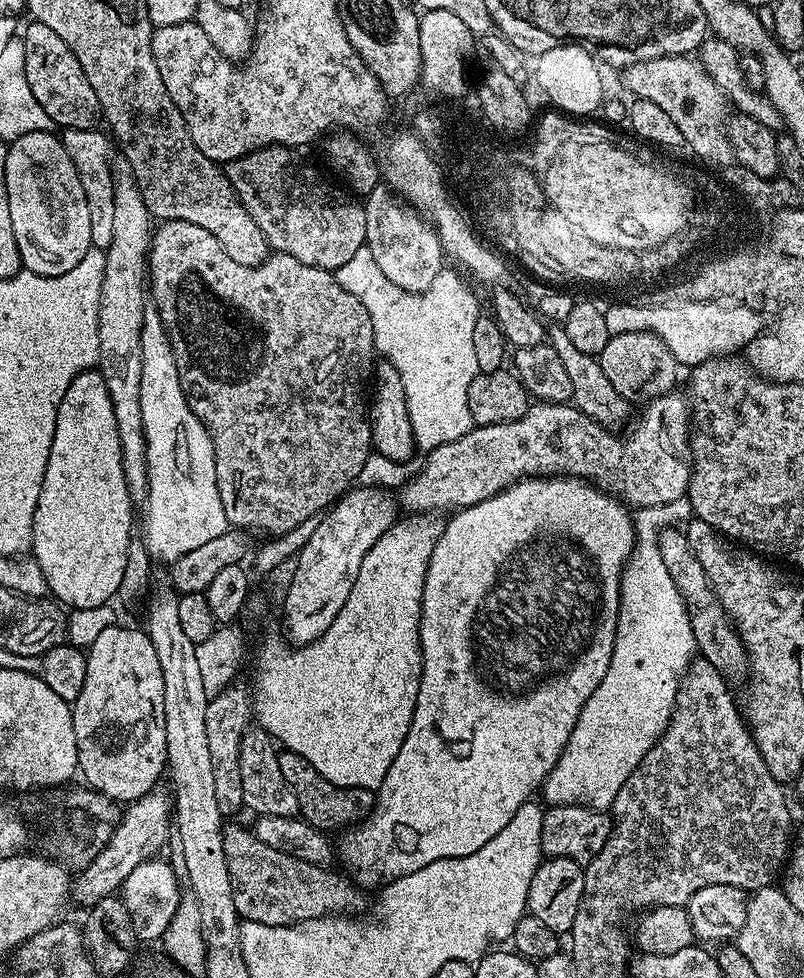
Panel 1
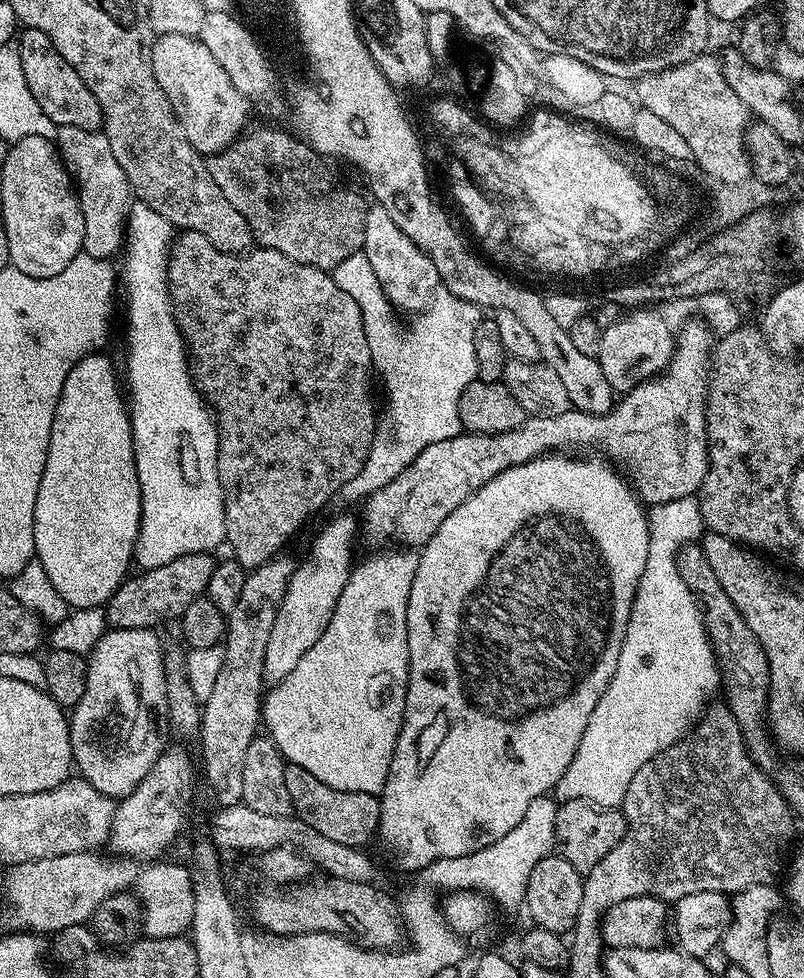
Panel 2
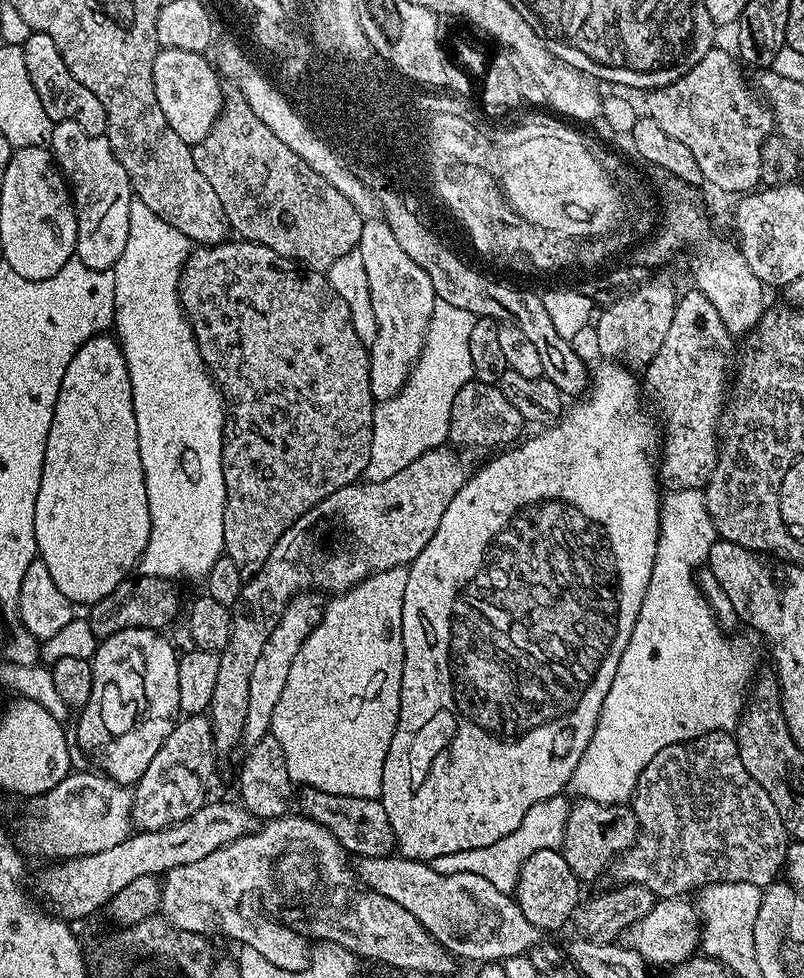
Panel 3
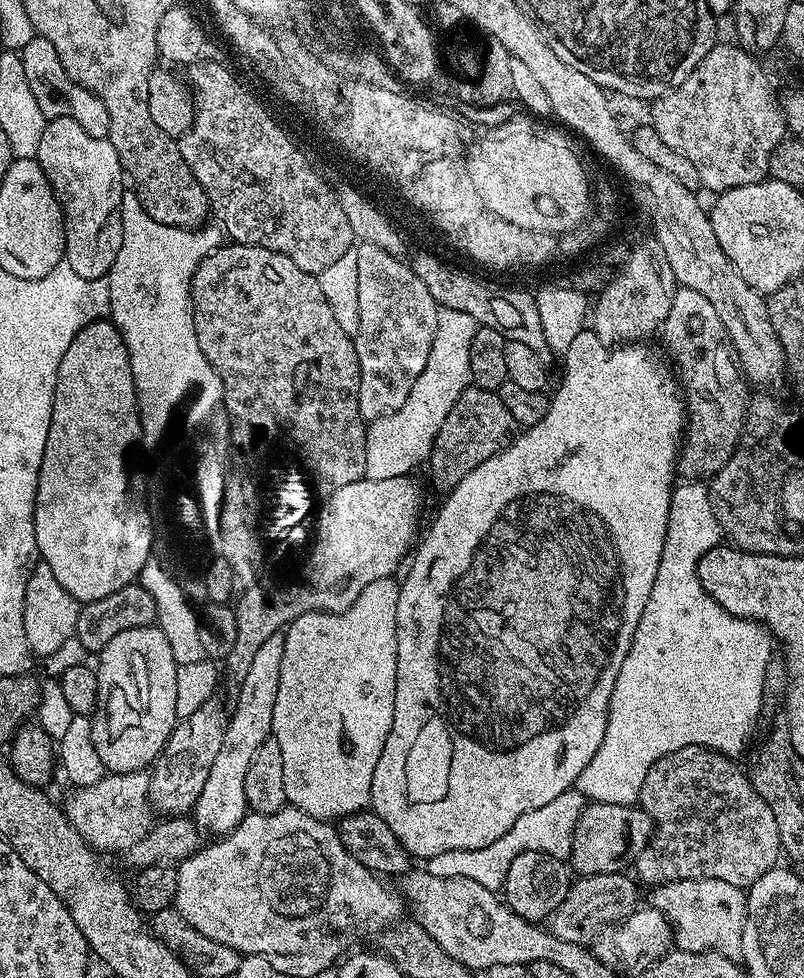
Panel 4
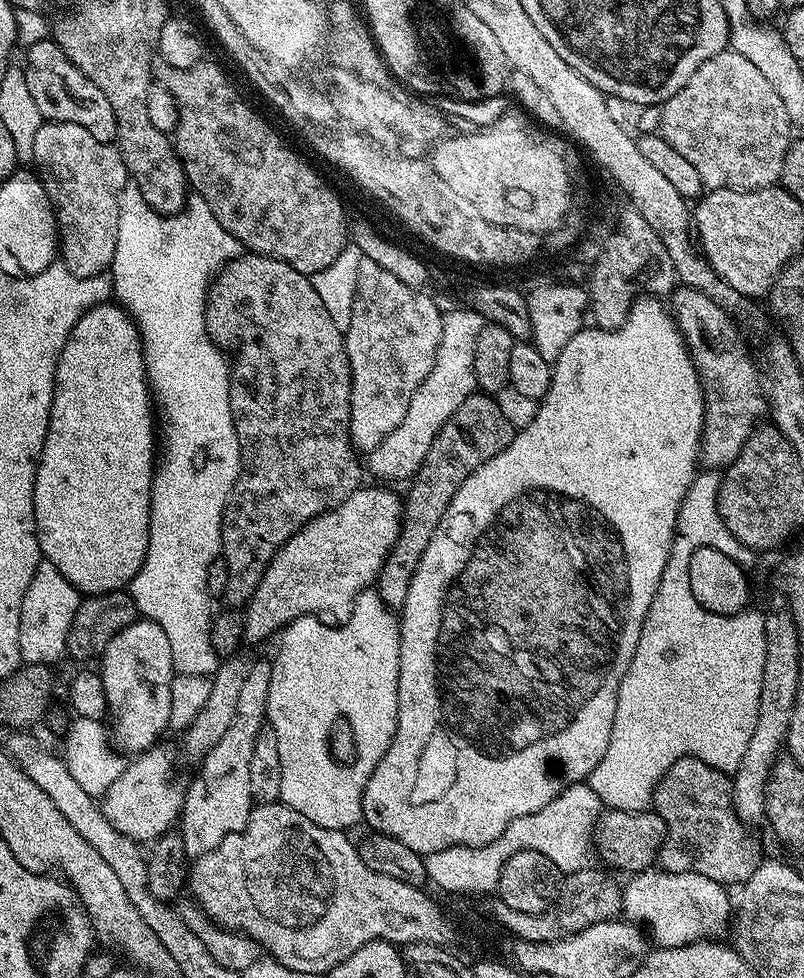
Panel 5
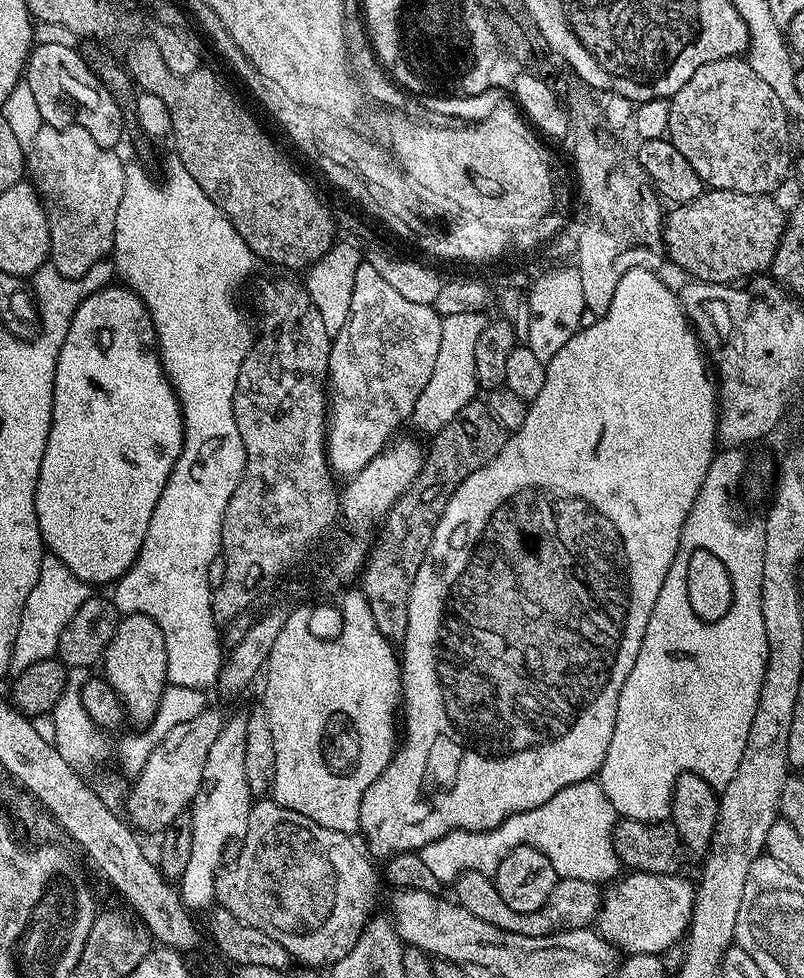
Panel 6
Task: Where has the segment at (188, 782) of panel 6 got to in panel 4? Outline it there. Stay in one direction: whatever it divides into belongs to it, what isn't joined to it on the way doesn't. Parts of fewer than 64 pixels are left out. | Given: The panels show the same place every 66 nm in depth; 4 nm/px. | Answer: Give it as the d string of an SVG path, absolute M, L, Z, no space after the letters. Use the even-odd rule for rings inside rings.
M114 772L105 775L104 778L94 785L77 787L68 796L68 801L63 801L64 813L68 816L69 822L82 834L82 838L89 846L95 848L97 853L120 852L123 853L134 842L146 838L146 834L154 827L154 809L151 801L148 800L150 790L149 773L143 772Z

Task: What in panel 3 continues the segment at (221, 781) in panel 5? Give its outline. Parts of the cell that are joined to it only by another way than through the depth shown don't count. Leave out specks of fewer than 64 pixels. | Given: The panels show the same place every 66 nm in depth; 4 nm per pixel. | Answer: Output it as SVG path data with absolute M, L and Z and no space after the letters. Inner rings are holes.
M301 594L286 606L284 616L274 626L274 634L266 638L266 646L262 646L262 654L254 671L250 673L250 694L246 701L246 722L244 723L243 743L251 746L272 731L272 715L274 706L278 706L278 698L282 698L282 690L286 686L286 678L290 678L290 666L294 662L294 654L302 646L302 642L313 631L314 626L322 620L322 607L316 594Z

